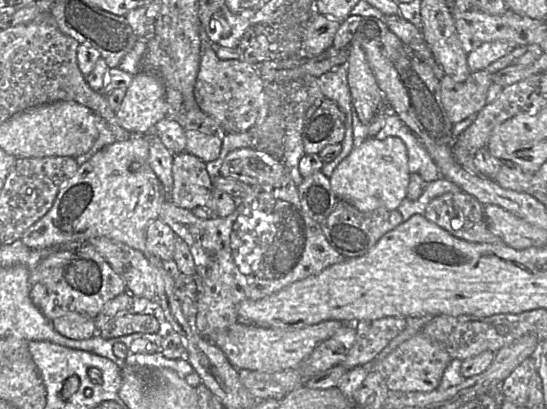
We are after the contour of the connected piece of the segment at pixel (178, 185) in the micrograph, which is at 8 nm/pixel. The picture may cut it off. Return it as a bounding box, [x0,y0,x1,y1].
[167,152,217,218]

